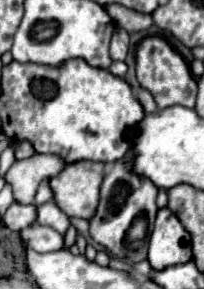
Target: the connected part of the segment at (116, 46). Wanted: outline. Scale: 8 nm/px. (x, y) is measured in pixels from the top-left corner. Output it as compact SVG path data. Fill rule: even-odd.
M116 28L114 32L114 42L112 42L112 60L124 60L128 54L128 34L120 28Z

